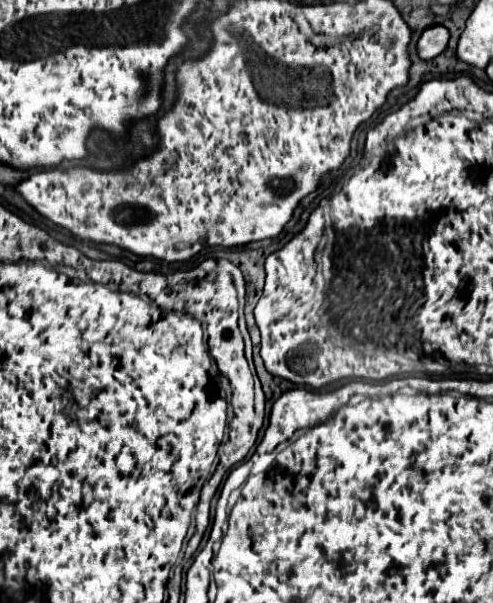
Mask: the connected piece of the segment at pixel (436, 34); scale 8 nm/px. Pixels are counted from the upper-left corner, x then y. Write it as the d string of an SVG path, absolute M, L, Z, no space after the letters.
M435 25L435 27L425 29L421 39L417 41L417 55L419 55L419 59L429 61L429 59L437 57L447 47L447 41L449 41L449 31L445 27Z

